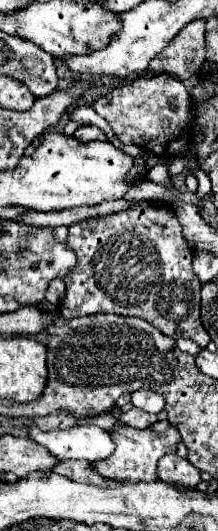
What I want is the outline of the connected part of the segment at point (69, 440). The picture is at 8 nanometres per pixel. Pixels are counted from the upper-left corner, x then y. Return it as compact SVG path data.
M29 426L29 438L35 440L37 444L41 444L43 448L47 448L59 460L81 458L81 460L95 462L95 460L105 460L115 450L109 432L105 432L97 426L73 426L73 428L67 428L67 430L49 430L49 432L43 432L41 428Z

